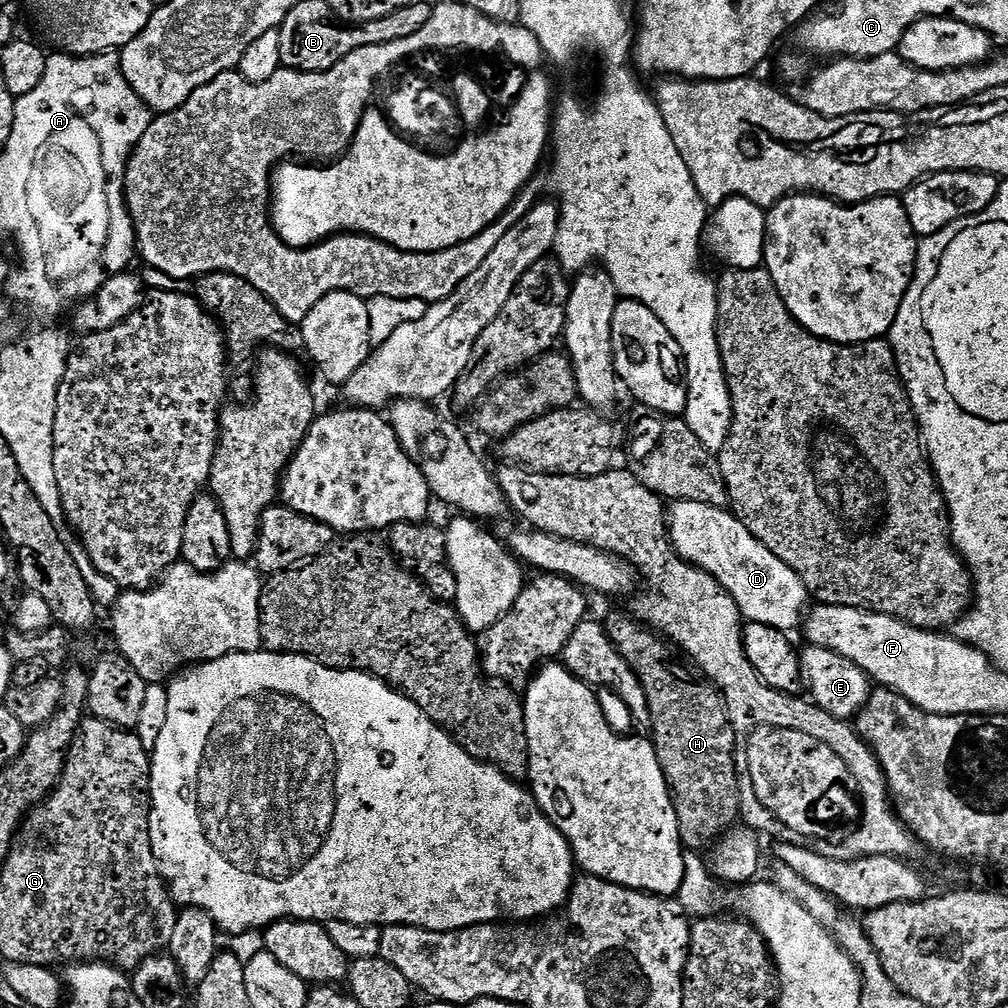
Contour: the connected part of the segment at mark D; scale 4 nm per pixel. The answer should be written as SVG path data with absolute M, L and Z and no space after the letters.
M677 500L670 508L670 535L672 545L683 560L689 560L696 567L709 572L731 594L734 602L738 602L738 610L745 621L765 624L787 633L791 633L792 628L801 627L810 600L810 593L804 588L804 583L790 566L786 566L786 562L766 550L766 546L762 546L762 542L758 542L758 538L754 538L754 534L750 534L750 530L746 530L743 522L731 511L702 502Z

